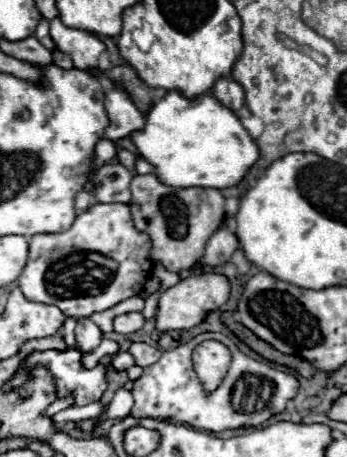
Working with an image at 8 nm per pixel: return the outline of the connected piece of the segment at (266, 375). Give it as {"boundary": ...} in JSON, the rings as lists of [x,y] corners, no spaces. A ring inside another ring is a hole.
{"boundary":[[[199,334],[183,346],[167,350],[161,354],[159,362],[143,368],[143,374],[133,382],[133,398],[135,406],[131,414],[135,418],[141,416],[155,416],[155,418],[169,418],[177,422],[187,422],[195,428],[221,432],[221,430],[235,430],[235,428],[251,428],[267,422],[271,416],[285,410],[287,402],[293,400],[299,392],[299,380],[293,374],[275,370],[267,364],[261,364],[249,356],[245,356],[227,336],[223,334]],[[203,340],[217,340],[223,342],[231,352],[231,366],[223,384],[213,392],[205,394],[201,382],[193,370],[191,352]]]}

